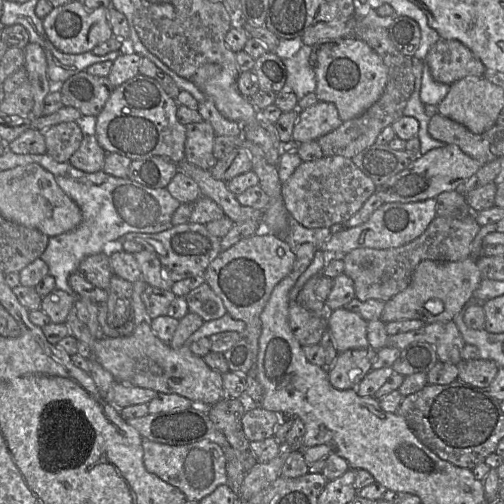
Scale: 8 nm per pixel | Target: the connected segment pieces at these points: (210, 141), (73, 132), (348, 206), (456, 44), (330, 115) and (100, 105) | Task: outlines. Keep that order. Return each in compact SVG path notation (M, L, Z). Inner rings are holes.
M207 121L186 125L185 159L187 162L209 171L217 163L214 156L215 130Z
M76 122L60 123L39 131L45 138L46 154L60 163L69 162L85 137L84 131Z
M322 156L318 160L302 162L289 179L282 184L282 197L291 217L306 228L326 228L345 222L354 216L376 192L377 186L350 158Z
M440 38L424 62L434 80L447 85L469 76L485 77L492 82L498 77L496 73L487 72L480 59L457 40Z
M318 101L300 110L293 128L292 139L297 143L317 140L337 129L342 123L337 107L333 103Z
M78 72L55 86L64 106L74 107L86 117L96 117L104 108L115 86L107 77Z

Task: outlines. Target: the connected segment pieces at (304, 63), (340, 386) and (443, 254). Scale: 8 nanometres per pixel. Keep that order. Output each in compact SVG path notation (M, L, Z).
M303 45L292 57L283 59L287 69L285 88L300 99L316 88L316 76L310 65L311 46Z
M369 348L350 349L338 353L333 365L328 367L331 385L338 390L352 389L372 370L377 351Z
M474 214L464 219L436 216L424 233L398 248L359 248L343 255L344 274L354 282L355 299L387 302L409 285L414 270L425 260L461 261L471 256L471 244L480 229Z

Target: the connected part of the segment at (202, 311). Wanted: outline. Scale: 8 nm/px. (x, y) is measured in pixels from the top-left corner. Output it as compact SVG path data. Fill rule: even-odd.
M206 283L191 290L184 298L189 312L199 315L205 322L227 314L221 298Z

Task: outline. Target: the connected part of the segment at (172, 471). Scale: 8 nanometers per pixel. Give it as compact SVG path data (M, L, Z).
M142 438L143 463L148 472L179 489L188 501L199 502L217 487L228 484L223 449L211 441L168 445Z

